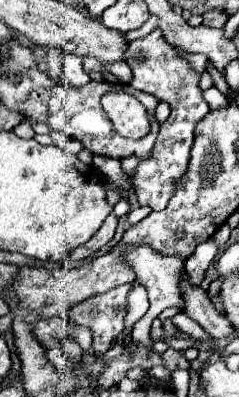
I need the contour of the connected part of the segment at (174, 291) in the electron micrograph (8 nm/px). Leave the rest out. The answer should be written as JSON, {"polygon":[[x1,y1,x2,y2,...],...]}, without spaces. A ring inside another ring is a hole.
{"polygon":[[135,246,131,250,125,252,127,256,127,262,135,268,137,272,137,280,141,280,147,288,147,294,149,294,149,312,133,326,133,340,135,342,141,342,143,346,146,346,152,351,152,342,150,338,151,322,169,306,173,308,179,308,179,310,185,310,185,302,183,302,183,292,181,292,181,278,185,274,185,258,173,258,173,256,161,256,159,252,155,252,153,248,149,246]]}

